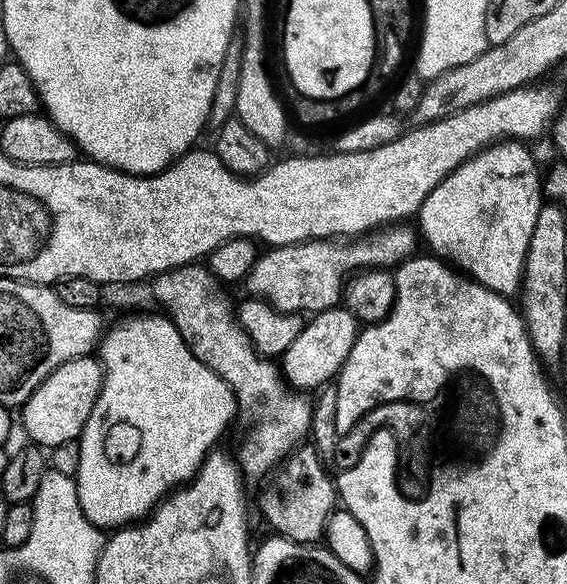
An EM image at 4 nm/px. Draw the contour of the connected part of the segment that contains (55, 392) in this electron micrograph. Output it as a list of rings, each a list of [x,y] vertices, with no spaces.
[[[95,355],[79,356],[76,360],[67,360],[58,366],[22,405],[27,439],[45,450],[68,444],[71,440],[73,443],[84,429],[86,418],[90,418],[90,410],[94,410],[94,402],[103,384],[104,370]]]

